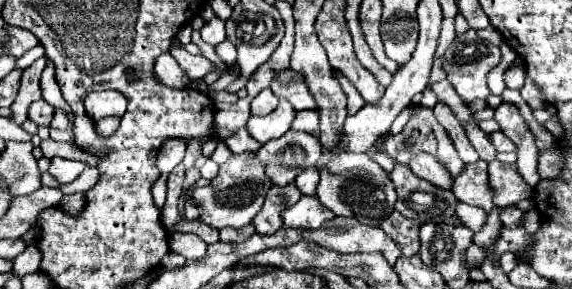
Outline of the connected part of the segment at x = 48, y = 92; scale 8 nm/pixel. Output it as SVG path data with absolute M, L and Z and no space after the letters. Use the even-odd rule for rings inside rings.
M47 62L47 68L43 70L41 88L43 88L43 100L49 102L49 104L55 106L55 108L63 108L63 110L67 112L69 120L73 122L69 104L63 100L63 96L61 96L61 92L59 92L59 86L57 86L57 82L55 82L55 66L53 66L53 62Z

